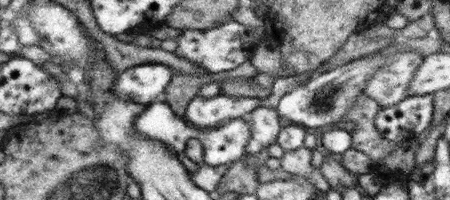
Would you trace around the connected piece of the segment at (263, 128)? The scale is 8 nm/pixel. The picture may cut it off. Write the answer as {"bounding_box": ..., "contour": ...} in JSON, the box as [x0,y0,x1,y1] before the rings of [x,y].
{"bounding_box":[245,106,284,154],"contour":[[[265,106],[253,109],[246,119],[251,124],[251,139],[249,139],[249,145],[245,147],[245,153],[250,154],[257,154],[263,147],[275,144],[277,135],[284,126],[276,110]]]}

